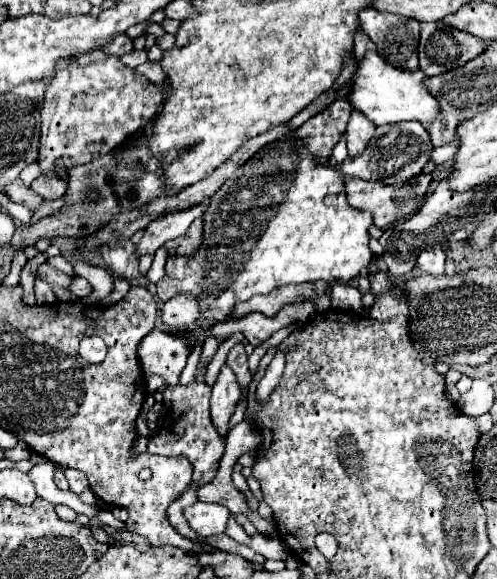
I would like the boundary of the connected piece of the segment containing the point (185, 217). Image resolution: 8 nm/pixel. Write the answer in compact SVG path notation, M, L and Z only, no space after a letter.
M207 201L197 207L191 207L185 211L175 211L175 213L161 217L161 219L155 219L153 223L149 223L145 227L143 239L135 247L135 255L137 257L141 257L145 253L153 255L165 241L185 235L185 231L189 229L189 223L193 223L193 219L197 219L197 217L203 217L205 209L207 209Z

